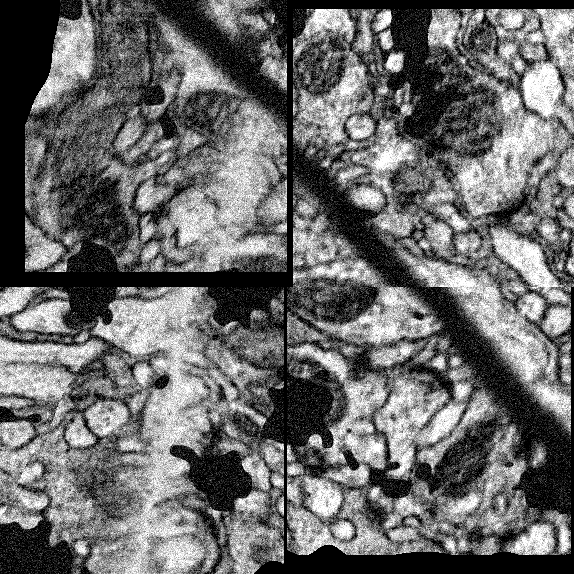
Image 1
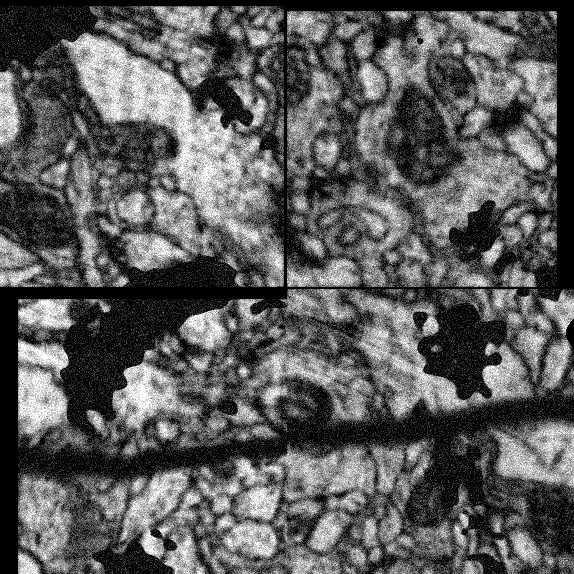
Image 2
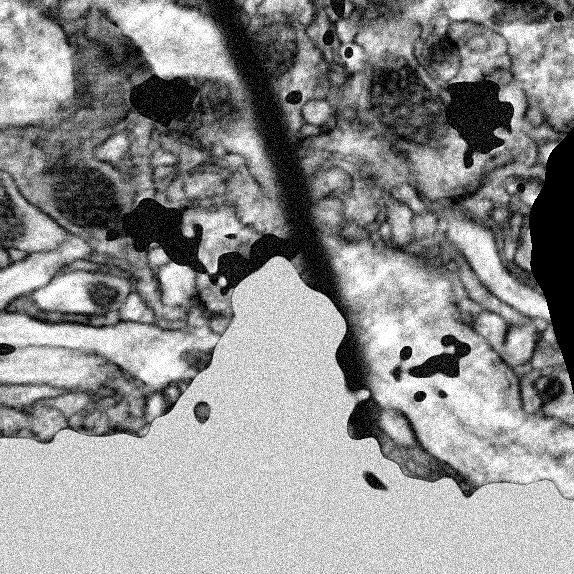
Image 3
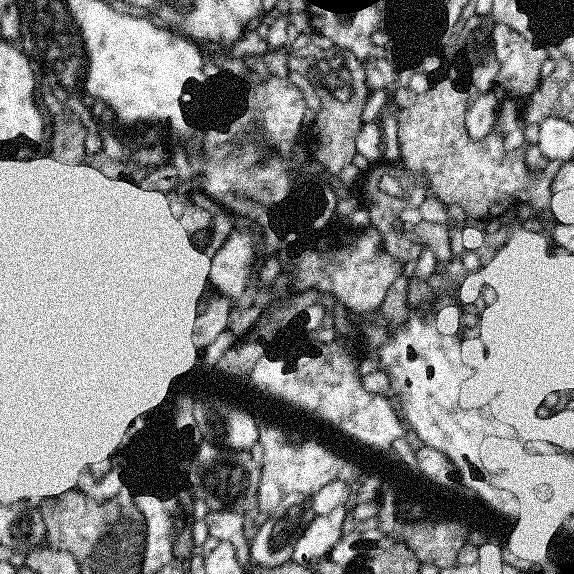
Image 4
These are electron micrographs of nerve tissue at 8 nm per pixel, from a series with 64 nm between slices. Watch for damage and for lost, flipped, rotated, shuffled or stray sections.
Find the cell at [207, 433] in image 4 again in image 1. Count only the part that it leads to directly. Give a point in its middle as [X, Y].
[241, 422]

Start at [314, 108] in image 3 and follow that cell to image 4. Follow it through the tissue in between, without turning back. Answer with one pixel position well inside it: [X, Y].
[368, 143]

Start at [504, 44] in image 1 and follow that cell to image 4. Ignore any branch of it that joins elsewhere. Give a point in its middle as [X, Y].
[481, 120]

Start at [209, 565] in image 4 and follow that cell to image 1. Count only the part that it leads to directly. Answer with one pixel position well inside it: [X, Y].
[256, 504]

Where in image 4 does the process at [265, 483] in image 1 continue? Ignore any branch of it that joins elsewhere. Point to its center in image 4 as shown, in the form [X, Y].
[227, 527]

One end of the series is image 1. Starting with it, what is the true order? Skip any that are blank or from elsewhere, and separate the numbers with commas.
1, 3, 2, 4

